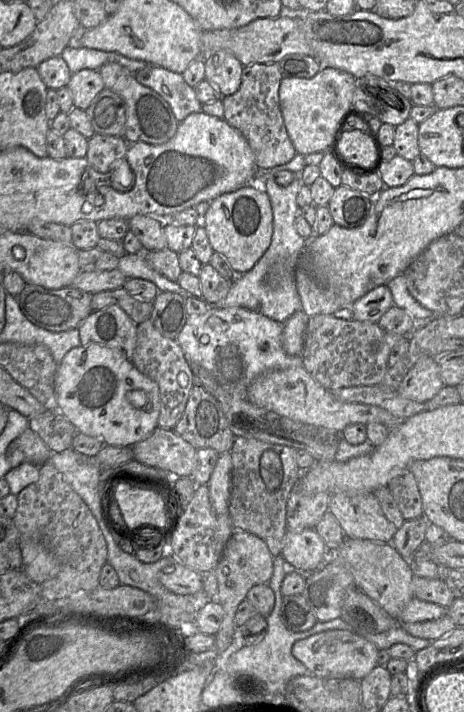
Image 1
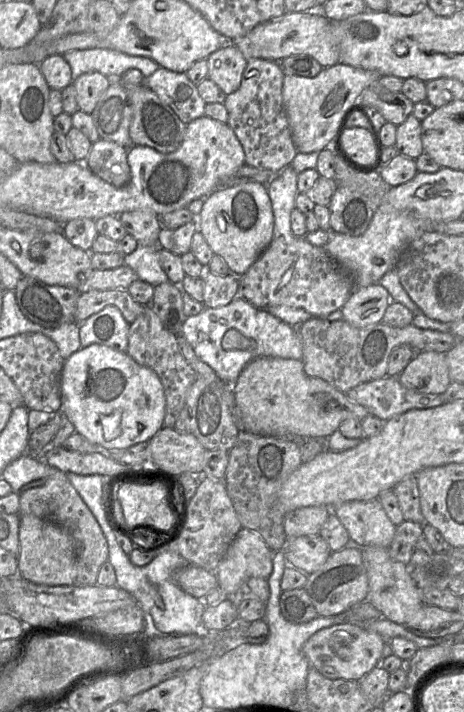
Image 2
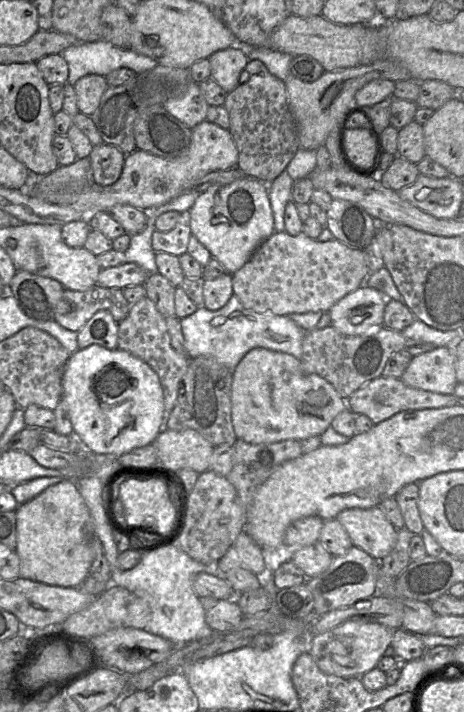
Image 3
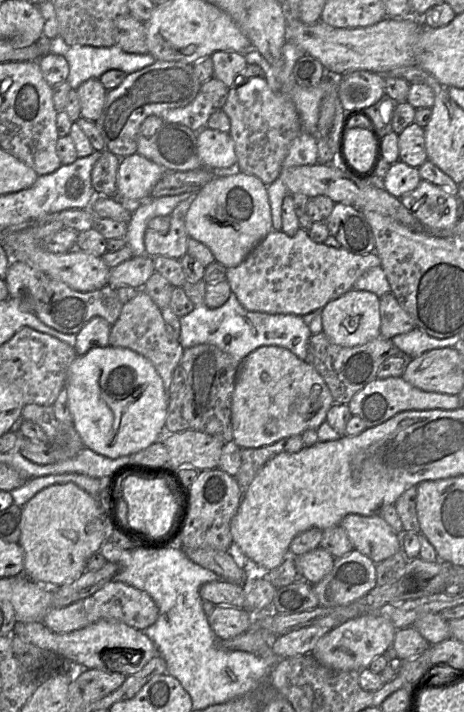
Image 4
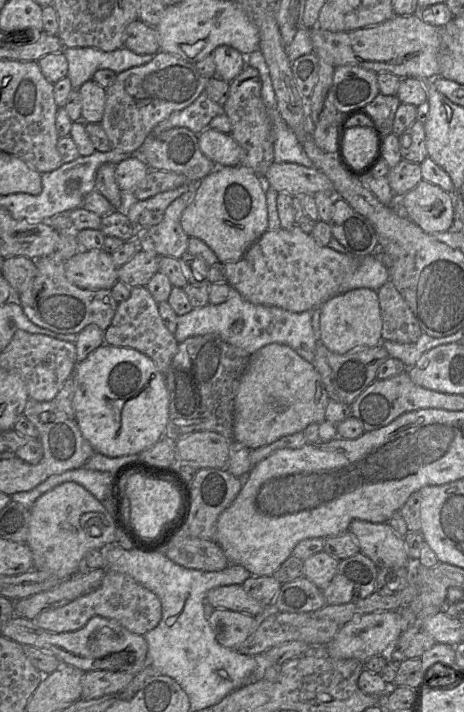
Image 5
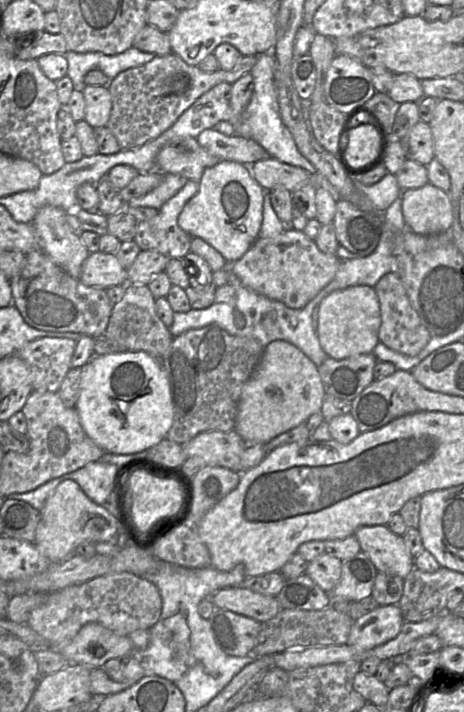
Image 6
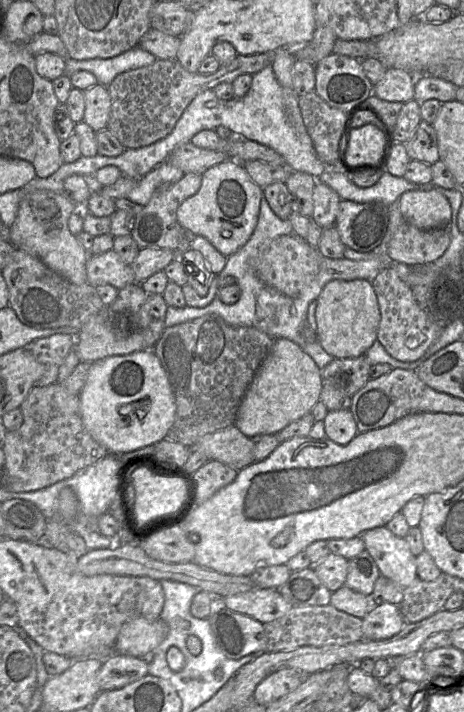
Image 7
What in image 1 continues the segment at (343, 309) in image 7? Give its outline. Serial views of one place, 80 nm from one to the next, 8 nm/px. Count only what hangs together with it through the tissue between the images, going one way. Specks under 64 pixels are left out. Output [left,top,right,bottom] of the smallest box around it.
[351,285,394,323]

